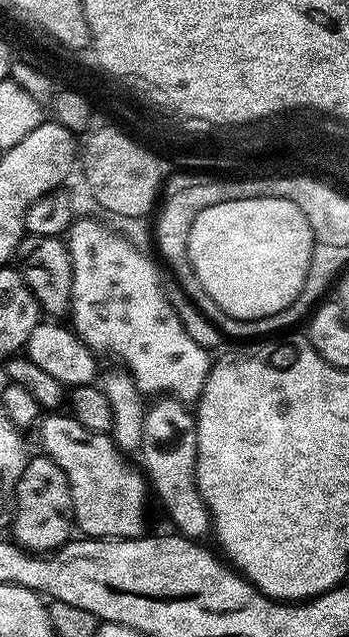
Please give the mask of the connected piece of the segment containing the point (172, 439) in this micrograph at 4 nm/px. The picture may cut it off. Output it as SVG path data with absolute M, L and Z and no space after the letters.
M161 395L157 401L148 406L145 411L145 422L143 423L143 439L139 450L140 468L151 486L152 492L161 500L167 516L173 520L173 525L178 534L190 539L205 539L201 537L210 536L211 522L209 520L209 508L203 499L203 495L197 486L197 419L194 410L178 397Z

